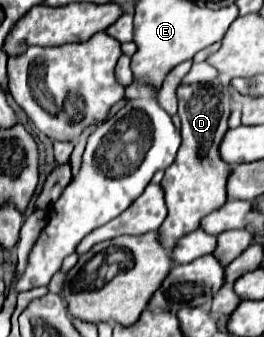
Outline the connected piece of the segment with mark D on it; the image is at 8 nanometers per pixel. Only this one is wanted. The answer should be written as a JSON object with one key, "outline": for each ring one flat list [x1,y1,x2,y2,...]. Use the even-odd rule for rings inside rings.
{"outline":[[193,84,193,86,179,86,177,88,179,98,179,118,181,118,181,136,183,144,177,152,177,160,173,166,165,170,165,176,161,180,161,188,165,192,165,204,169,208,169,214,165,222,159,226,159,240,161,246,167,250,173,250,175,242,197,230,201,216,207,216,215,208,221,208,221,204,227,202,225,196,225,176,229,176,229,164,225,164,217,156,217,144,221,142,221,136,227,132,227,118,231,110,231,96,227,88,221,84]]}

